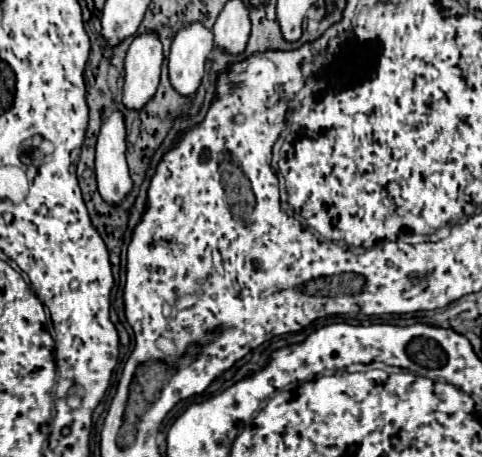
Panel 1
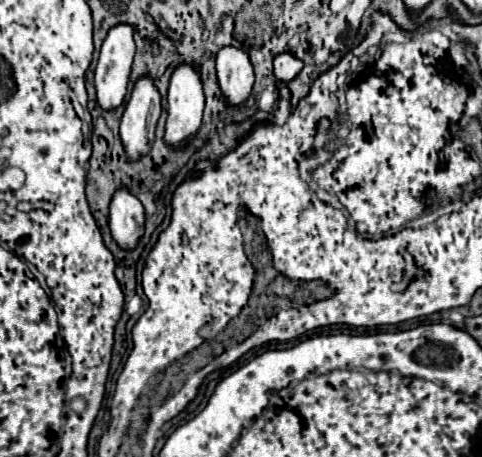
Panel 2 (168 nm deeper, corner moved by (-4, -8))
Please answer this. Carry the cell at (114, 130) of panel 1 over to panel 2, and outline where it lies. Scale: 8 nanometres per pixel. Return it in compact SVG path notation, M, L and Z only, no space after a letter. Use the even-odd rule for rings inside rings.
M125 188L117 190L111 200L109 228L115 244L123 250L135 250L145 232L143 204Z

